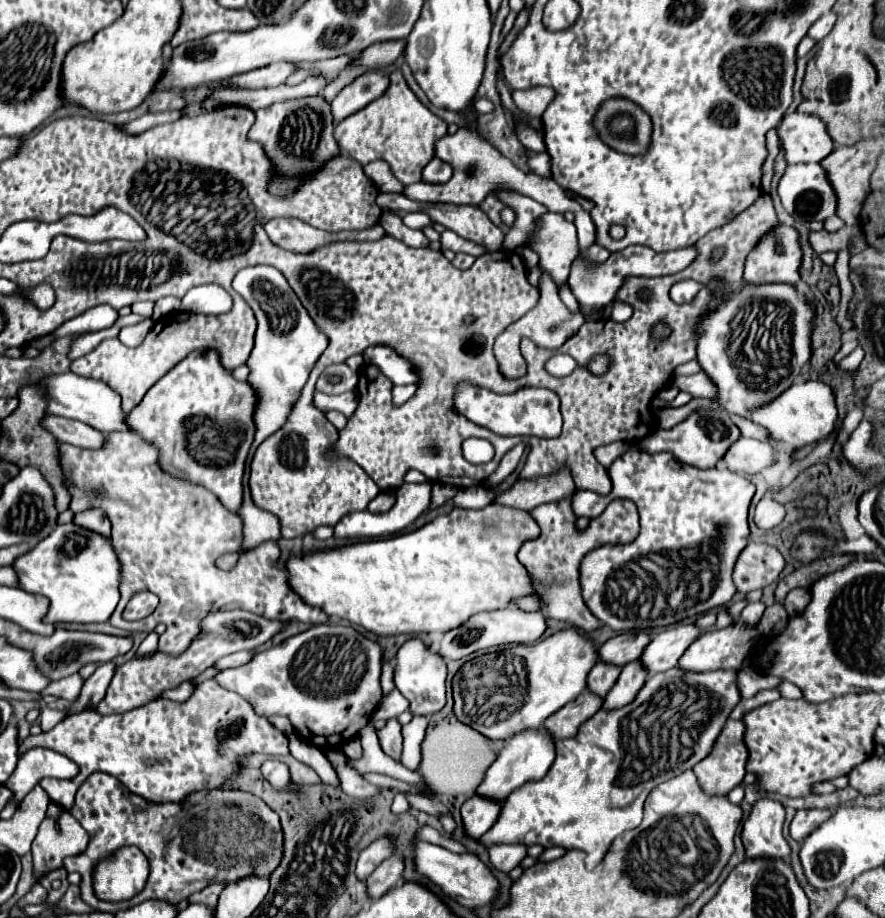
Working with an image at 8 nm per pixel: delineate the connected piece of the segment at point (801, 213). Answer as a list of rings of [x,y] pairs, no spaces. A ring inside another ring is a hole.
[[[796,164],[796,166],[786,166],[786,172],[778,180],[776,188],[780,202],[784,210],[794,216],[796,220],[802,222],[812,222],[812,220],[826,220],[834,216],[836,212],[836,196],[832,194],[832,188],[828,186],[828,180],[824,178],[824,170],[820,164]]]

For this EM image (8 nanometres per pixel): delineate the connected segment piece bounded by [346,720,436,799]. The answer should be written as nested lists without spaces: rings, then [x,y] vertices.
[[[372,720],[368,722],[368,726],[362,728],[360,732],[360,742],[362,742],[362,758],[358,760],[352,760],[348,757],[347,761],[349,766],[356,768],[360,774],[364,772],[378,772],[378,774],[386,774],[390,778],[396,778],[396,780],[402,780],[406,784],[414,784],[414,786],[421,786],[425,788],[425,795],[429,795],[430,799],[435,799],[435,794],[428,789],[426,782],[420,778],[418,772],[412,772],[408,768],[404,768],[400,762],[388,758],[380,744],[378,744],[378,738],[376,738],[376,728],[372,724]]]

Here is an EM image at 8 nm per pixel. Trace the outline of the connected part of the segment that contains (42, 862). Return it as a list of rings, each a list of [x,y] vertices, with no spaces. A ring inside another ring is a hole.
[[[68,812],[60,814],[58,820],[44,818],[38,836],[32,842],[34,876],[46,876],[48,872],[62,866],[66,856],[76,856],[88,846],[88,833]]]

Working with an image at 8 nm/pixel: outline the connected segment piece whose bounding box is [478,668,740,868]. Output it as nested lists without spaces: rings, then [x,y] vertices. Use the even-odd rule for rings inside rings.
[[[676,668],[668,670],[668,672],[662,672],[662,674],[652,674],[648,676],[646,684],[642,686],[642,690],[638,692],[636,700],[630,702],[628,706],[620,708],[620,710],[598,710],[590,720],[586,720],[580,728],[578,728],[578,734],[572,736],[572,738],[566,738],[566,740],[560,740],[556,742],[556,760],[554,764],[550,766],[548,774],[540,780],[540,782],[532,782],[528,786],[522,786],[520,790],[514,790],[508,800],[504,802],[502,806],[502,812],[500,812],[500,818],[496,820],[496,824],[478,840],[482,846],[486,848],[492,848],[492,846],[498,846],[498,844],[522,844],[522,846],[542,846],[542,848],[552,848],[552,846],[562,846],[566,850],[580,850],[586,854],[586,868],[594,868],[602,862],[604,854],[608,852],[612,840],[626,832],[628,828],[634,828],[641,823],[644,812],[644,803],[648,797],[651,790],[658,784],[681,774],[682,772],[692,769],[694,764],[704,758],[708,754],[708,750],[712,748],[712,742],[716,740],[716,736],[720,734],[722,726],[724,726],[724,720],[728,718],[730,710],[736,706],[736,702],[740,700],[740,694],[738,694],[738,688],[736,688],[736,672],[734,670],[716,670],[716,672],[704,672],[704,674],[694,674],[694,672],[680,672]],[[674,678],[680,678],[684,684],[688,686],[696,686],[698,690],[706,690],[708,694],[716,696],[718,698],[718,712],[714,712],[710,716],[710,722],[700,730],[696,742],[692,746],[692,756],[686,761],[673,768],[659,773],[657,776],[652,774],[652,766],[646,766],[642,764],[644,762],[644,756],[642,752],[638,750],[632,750],[628,746],[628,736],[624,734],[624,722],[626,722],[626,716],[636,708],[645,702],[649,702],[652,696],[656,694],[656,690],[668,686],[668,682],[674,682]]]

